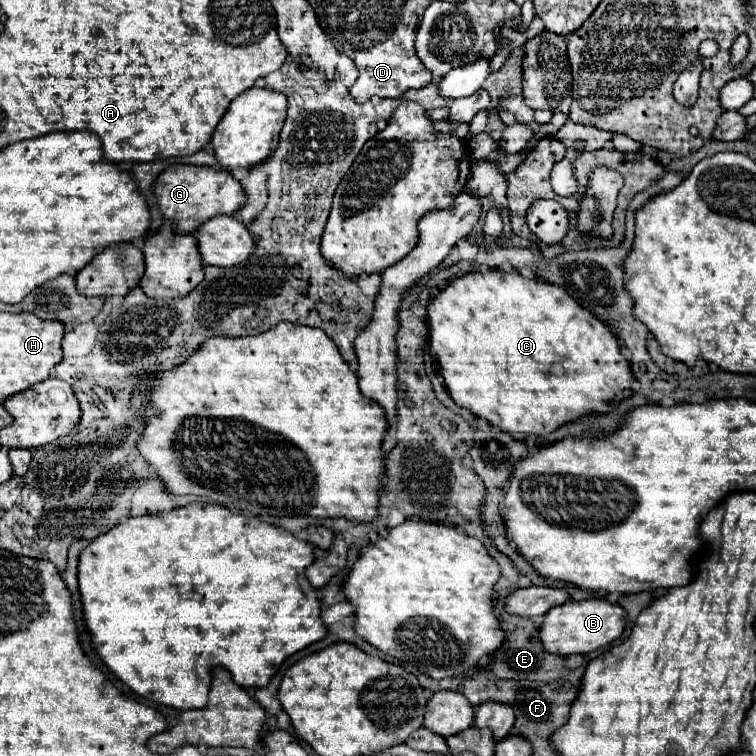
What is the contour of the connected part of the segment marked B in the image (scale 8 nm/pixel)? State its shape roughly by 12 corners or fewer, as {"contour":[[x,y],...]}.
{"contour":[[565,602],[543,616],[547,652],[587,654],[617,640],[621,606]]}

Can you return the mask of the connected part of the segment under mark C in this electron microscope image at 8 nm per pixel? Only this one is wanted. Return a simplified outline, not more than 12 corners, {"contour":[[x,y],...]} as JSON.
{"contour":[[501,270],[427,306],[457,406],[549,434],[631,388],[561,286]]}

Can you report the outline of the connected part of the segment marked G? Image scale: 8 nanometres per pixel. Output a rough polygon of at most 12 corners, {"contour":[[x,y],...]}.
{"contour":[[171,164],[153,194],[175,232],[245,200],[227,170]]}

